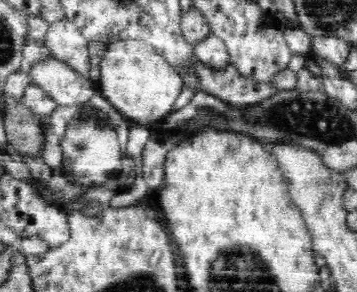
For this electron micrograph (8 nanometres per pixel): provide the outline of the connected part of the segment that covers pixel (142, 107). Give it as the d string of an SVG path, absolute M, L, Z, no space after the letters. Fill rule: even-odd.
M137 40L108 44L100 63L100 72L99 88L104 97L138 125L157 125L173 112L177 98L185 87L183 78L166 57L157 52L153 45Z

